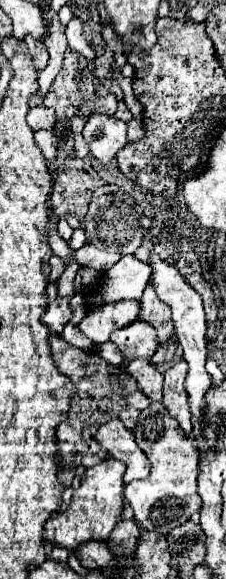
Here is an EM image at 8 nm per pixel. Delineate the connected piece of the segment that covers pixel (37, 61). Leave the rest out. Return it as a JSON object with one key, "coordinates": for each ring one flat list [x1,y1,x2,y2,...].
{"coordinates":[[26,36,24,42,26,42,28,48,30,48,30,56,32,56,34,68,42,70,42,68,46,66,46,62,48,62,48,50,46,50,46,46,44,46,40,40,32,40,32,36]]}

